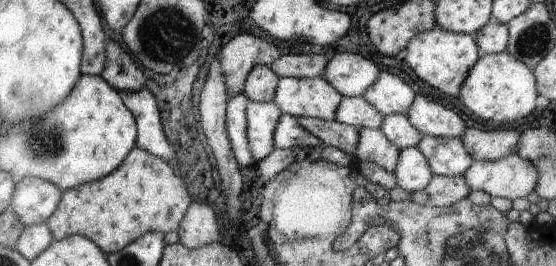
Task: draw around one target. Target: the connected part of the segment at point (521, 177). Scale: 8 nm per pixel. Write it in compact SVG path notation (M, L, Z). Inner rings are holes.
M512 153L498 160L474 161L462 176L470 190L513 201L526 198L536 188L538 172L532 161Z

